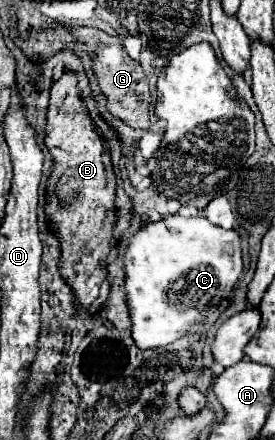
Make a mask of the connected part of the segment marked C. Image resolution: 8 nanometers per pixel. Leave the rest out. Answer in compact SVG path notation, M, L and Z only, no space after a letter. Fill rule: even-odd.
M172 215L156 223L148 223L130 239L130 247L124 255L126 271L126 297L132 319L132 337L140 349L164 347L182 335L188 325L206 317L208 309L218 307L232 293L236 281L244 269L240 233L234 229L222 229L210 223L206 217L180 217Z

